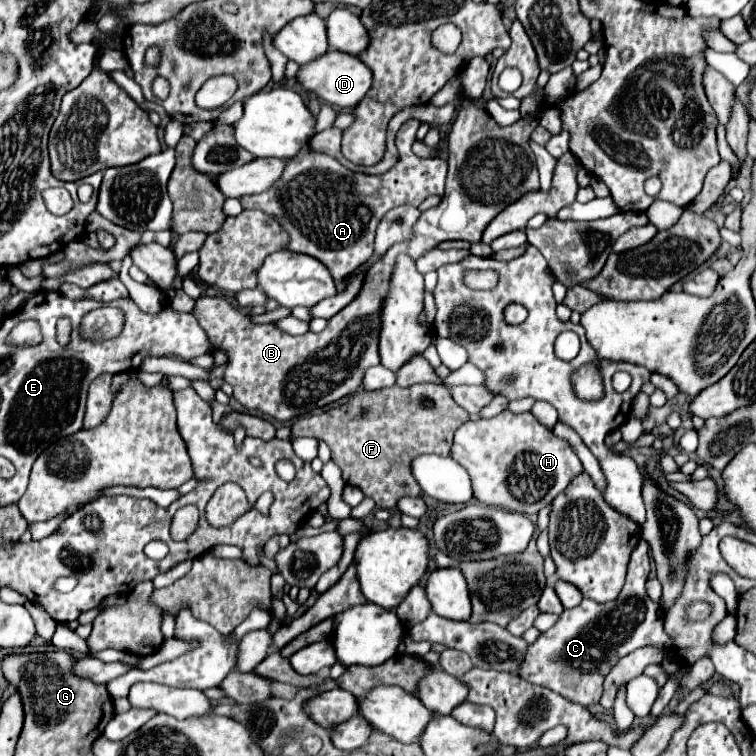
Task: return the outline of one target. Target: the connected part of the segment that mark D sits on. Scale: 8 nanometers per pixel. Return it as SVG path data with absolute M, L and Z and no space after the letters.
M329 50L325 56L319 56L311 64L301 66L301 70L297 72L297 80L305 90L313 90L319 100L329 102L331 106L355 108L355 104L359 104L363 100L363 96L369 92L371 82L373 82L373 74L359 60L359 56L339 52L339 50Z

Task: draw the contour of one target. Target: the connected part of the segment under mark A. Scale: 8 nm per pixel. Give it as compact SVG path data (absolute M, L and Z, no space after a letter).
M407 120L399 132L397 132L397 148L401 152L399 162L385 174L379 176L365 176L359 172L351 172L347 170L343 164L339 164L337 160L333 160L327 154L311 154L307 150L307 146L303 146L303 150L299 152L299 156L287 164L281 180L269 188L263 194L255 194L255 196L243 196L241 204L247 210L261 210L269 216L273 216L287 232L289 232L289 250L293 252L303 252L309 254L317 260L321 260L331 276L335 280L345 280L349 274L353 274L359 266L363 266L365 262L369 262L373 258L373 244L375 244L375 230L379 226L379 220L383 220L383 216L397 206L403 204L411 204L411 206L419 206L425 198L437 194L443 196L445 192L445 178L447 178L447 160L443 158L417 158L411 152L411 144L415 142L415 132L419 128L419 120Z

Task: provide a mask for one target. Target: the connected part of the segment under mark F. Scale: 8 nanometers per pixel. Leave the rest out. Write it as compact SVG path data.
M413 384L409 388L391 386L391 388L381 388L375 392L355 392L345 404L337 408L293 422L291 438L311 436L311 438L325 440L327 446L331 448L331 458L341 468L343 480L347 484L357 486L365 496L373 498L377 508L395 508L403 496L421 494L419 484L415 484L411 476L411 460L415 460L415 456L419 454L449 456L453 434L467 420L469 420L467 410L459 408L459 404L455 404L451 394L443 386L437 386L437 384Z

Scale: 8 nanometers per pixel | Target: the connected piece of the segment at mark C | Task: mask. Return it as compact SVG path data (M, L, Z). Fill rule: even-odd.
M639 540L631 554L627 580L621 594L607 604L597 604L595 600L585 598L577 608L565 610L559 622L529 646L519 676L531 684L551 688L553 692L559 692L577 704L593 706L601 698L603 678L619 658L641 646L673 646L671 638L663 630L661 606L653 602L645 592L649 570L649 544Z

